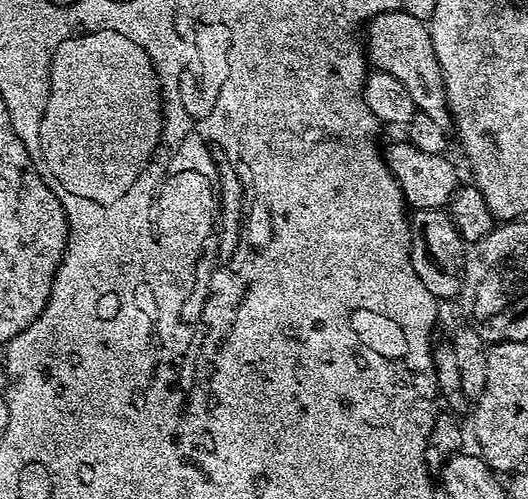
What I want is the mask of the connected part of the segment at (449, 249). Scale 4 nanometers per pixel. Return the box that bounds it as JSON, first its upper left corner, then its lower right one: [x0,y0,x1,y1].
[409,208,465,299]

